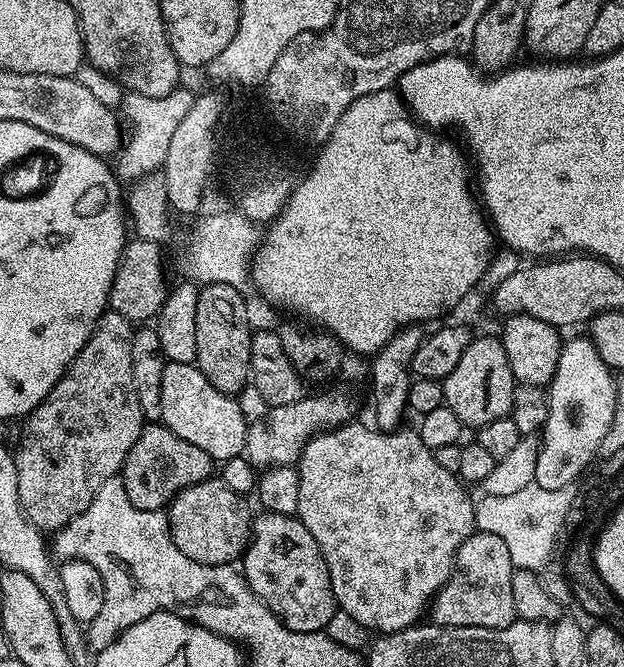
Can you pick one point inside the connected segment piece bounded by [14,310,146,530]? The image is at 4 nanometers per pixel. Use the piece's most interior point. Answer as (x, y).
(78, 437)

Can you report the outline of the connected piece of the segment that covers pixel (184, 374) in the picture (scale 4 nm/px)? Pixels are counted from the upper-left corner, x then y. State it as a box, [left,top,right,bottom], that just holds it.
[160,363,250,462]

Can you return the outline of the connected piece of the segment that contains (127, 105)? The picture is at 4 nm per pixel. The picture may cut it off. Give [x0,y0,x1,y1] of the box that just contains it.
[114,86,194,182]

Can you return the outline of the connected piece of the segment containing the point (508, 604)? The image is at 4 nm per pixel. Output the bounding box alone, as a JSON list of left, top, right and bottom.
[430,532,518,628]

